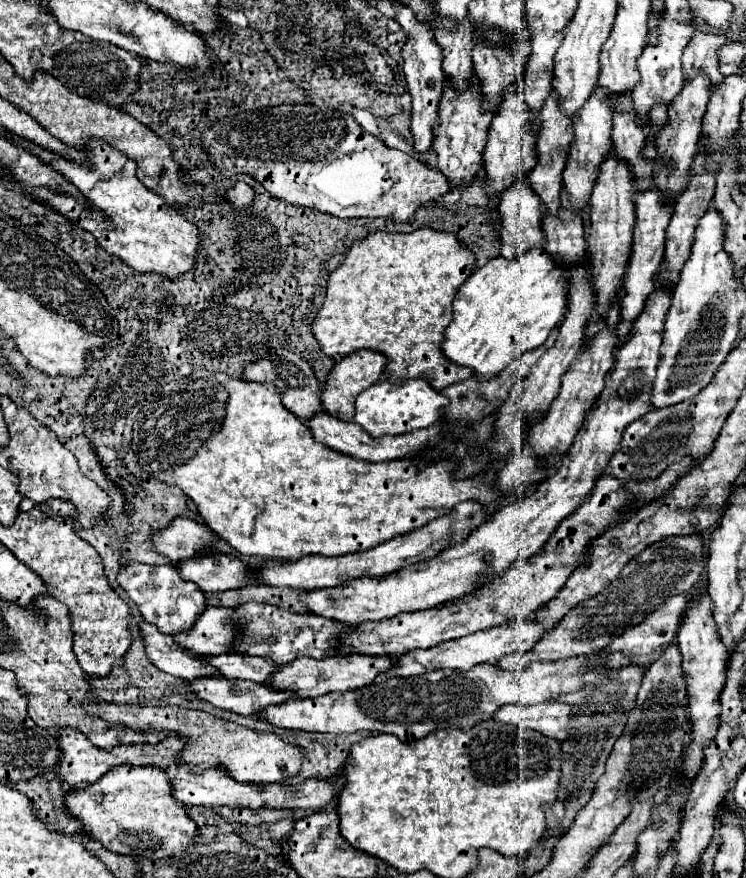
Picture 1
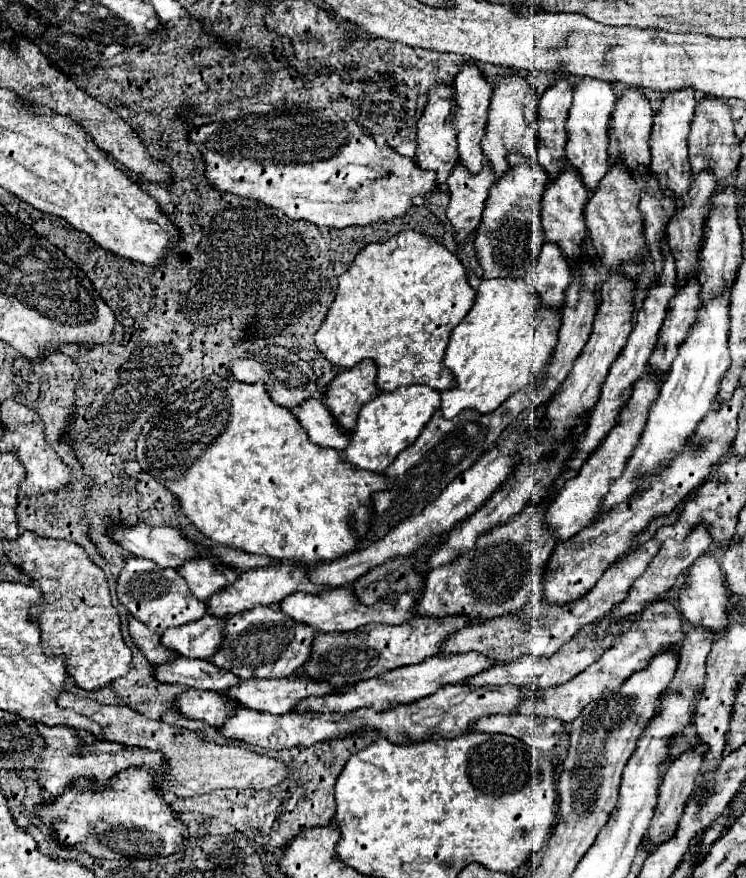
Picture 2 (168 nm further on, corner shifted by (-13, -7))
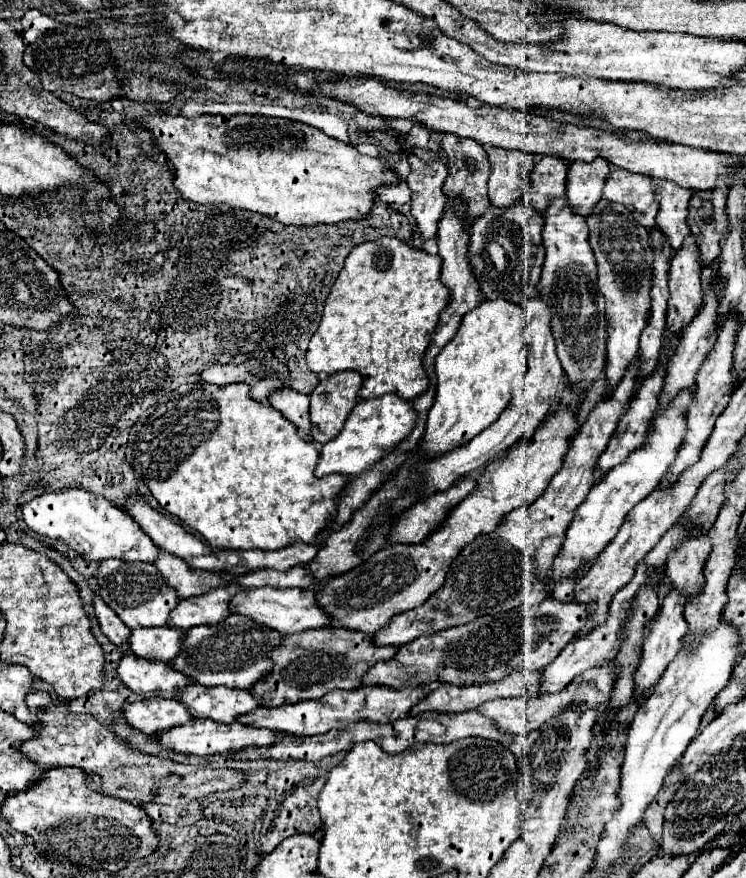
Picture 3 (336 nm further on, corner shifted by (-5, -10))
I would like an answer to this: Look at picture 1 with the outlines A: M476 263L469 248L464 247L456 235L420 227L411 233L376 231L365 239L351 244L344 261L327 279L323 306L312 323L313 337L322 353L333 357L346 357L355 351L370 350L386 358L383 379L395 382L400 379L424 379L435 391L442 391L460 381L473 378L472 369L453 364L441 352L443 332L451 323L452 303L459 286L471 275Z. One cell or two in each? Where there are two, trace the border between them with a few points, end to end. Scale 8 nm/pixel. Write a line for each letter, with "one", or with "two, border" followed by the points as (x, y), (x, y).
A: one

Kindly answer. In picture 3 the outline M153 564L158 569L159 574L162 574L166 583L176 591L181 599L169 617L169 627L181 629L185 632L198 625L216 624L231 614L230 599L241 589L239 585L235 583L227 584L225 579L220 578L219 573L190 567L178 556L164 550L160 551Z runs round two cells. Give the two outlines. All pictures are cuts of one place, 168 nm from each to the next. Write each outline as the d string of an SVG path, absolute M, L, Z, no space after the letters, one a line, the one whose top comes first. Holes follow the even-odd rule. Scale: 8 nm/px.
M164 550L160 551L153 564L180 599L202 596L227 584L225 579L220 578L219 573L190 567L178 556Z
M229 583L202 596L181 599L169 617L168 626L185 632L198 625L213 625L223 621L231 614L230 599L240 589L239 585Z

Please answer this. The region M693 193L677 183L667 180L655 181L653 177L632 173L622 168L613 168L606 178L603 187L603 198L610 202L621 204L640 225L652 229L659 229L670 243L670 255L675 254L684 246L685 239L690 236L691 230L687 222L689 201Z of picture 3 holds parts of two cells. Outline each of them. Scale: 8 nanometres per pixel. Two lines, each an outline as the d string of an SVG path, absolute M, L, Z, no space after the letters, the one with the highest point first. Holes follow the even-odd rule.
M613 168L603 187L603 198L621 204L640 225L655 229L659 210L658 190L653 177Z
M657 180L655 184L659 196L655 228L667 237L671 246L669 253L673 255L684 246L685 239L691 234L687 219L693 193L667 180Z

